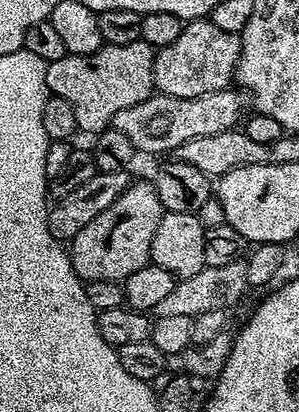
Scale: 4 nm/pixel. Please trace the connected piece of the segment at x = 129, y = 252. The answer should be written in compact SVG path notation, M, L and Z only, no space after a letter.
M131 181L129 188L112 200L96 220L76 232L68 246L72 268L86 284L100 280L125 283L132 272L140 272L140 268L150 262L152 236L156 236L156 227L160 225L163 213L153 181Z

